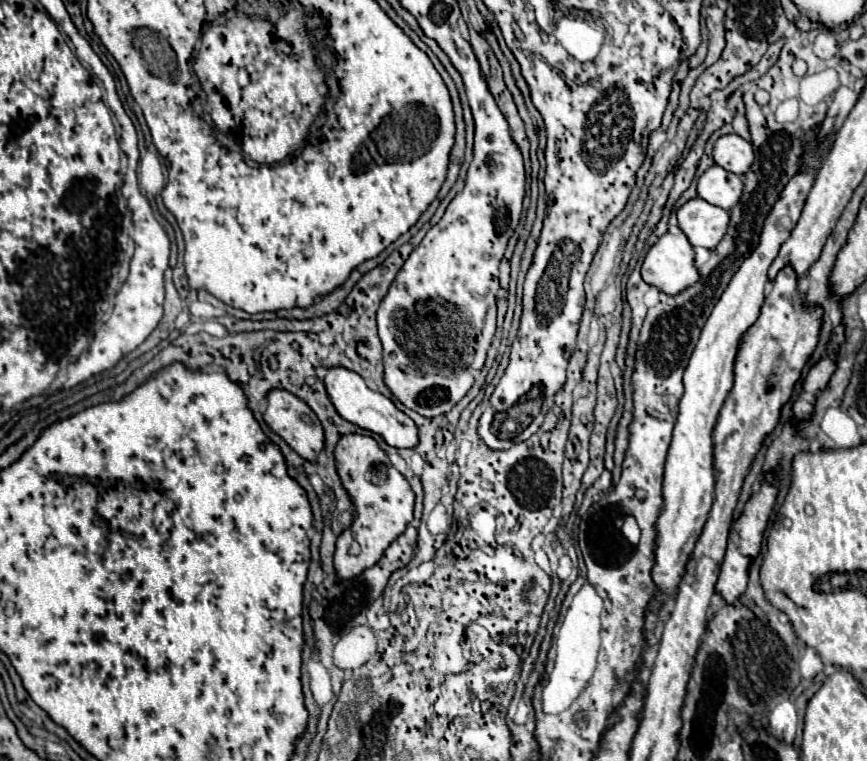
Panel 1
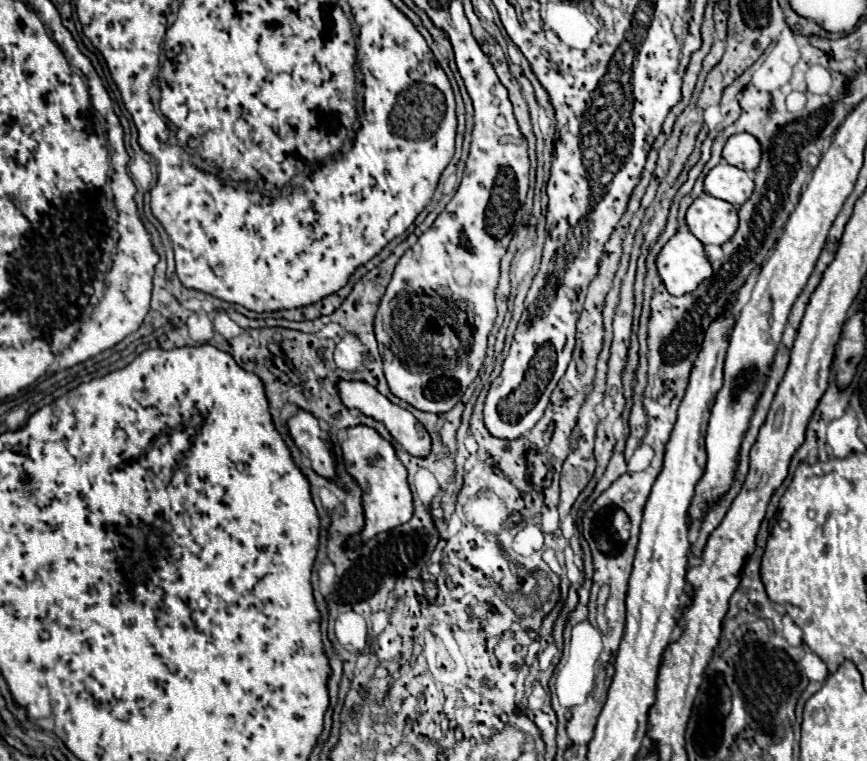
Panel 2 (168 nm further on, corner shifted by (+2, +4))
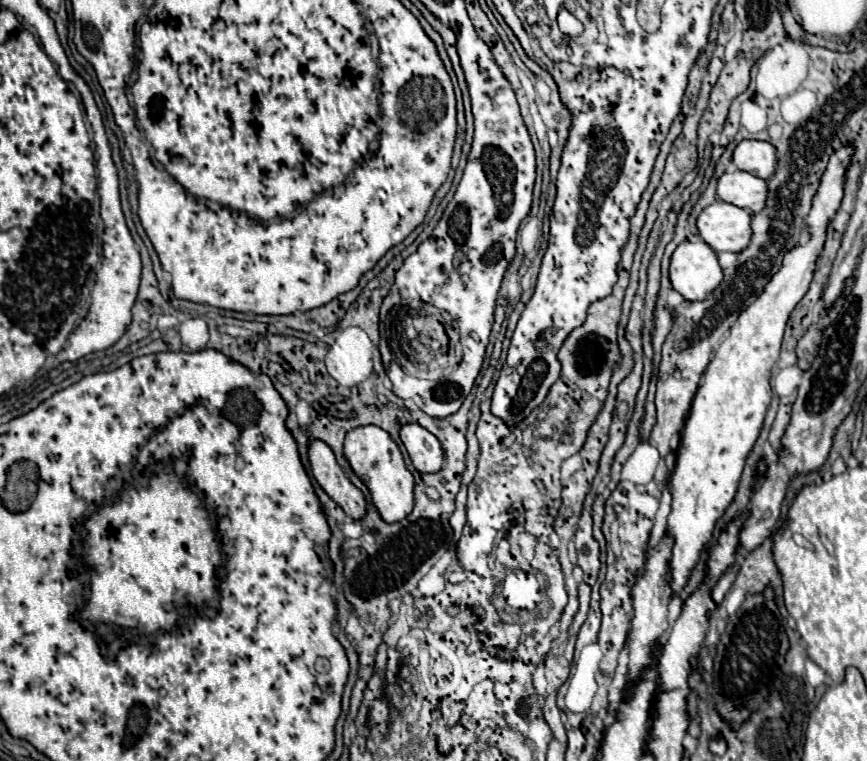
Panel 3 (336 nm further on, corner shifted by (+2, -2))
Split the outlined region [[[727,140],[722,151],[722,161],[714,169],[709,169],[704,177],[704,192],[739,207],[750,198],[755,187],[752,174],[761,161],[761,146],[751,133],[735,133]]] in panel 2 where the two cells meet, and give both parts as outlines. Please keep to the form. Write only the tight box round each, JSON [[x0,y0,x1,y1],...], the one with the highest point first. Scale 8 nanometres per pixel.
[[722,133,761,174],[703,160,755,207]]

